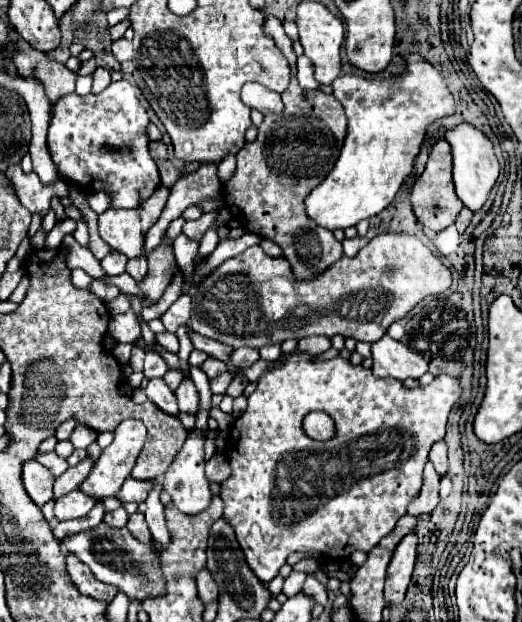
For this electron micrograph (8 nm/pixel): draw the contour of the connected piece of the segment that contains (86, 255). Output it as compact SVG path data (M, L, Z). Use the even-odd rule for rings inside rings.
M67 235L63 239L63 245L67 247L67 267L69 269L75 269L75 267L81 267L83 271L87 271L93 279L103 279L107 273L101 269L99 261L93 257L93 253L85 247L81 247L73 235Z

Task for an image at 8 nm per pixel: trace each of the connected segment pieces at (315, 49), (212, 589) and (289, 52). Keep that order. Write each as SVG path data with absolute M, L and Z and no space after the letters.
M301 1L297 7L295 23L299 27L299 37L301 37L301 45L305 49L305 55L315 65L315 79L323 85L331 85L335 81L335 77L341 73L341 45L345 39L343 21L321 3Z
M203 567L197 573L197 589L199 589L199 597L201 597L201 601L205 605L217 599L217 585L215 585L215 581L213 581L213 577L211 577L207 567Z
M267 15L265 29L291 65L291 83L281 95L285 109L279 115L267 115L259 125L257 139L253 143L245 143L237 153L237 171L233 179L225 183L223 199L231 215L247 231L259 233L283 249L283 257L291 263L297 279L309 279L323 273L343 257L341 243L329 229L315 225L315 221L307 217L303 201L307 193L311 193L333 169L347 133L347 117L343 105L339 105L333 95L299 87L295 79L297 55L293 51L293 41L283 31L283 25L275 17Z

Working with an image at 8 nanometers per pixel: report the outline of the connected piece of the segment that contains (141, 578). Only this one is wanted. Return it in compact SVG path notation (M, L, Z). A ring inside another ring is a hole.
M99 523L95 529L63 539L61 545L65 545L69 553L75 553L85 565L89 565L89 569L99 581L115 585L121 593L129 597L129 601L141 603L151 597L161 597L167 591L165 589L167 581L163 577L161 559L157 555L155 543L147 543L147 545L139 543L125 527L115 529L109 527L107 523Z

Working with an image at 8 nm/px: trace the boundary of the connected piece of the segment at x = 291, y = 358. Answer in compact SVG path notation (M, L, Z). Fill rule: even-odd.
M295 349L291 353L281 353L277 363L279 365L271 365L261 375L261 379L257 381L257 389L249 395L247 411L233 423L231 437L237 437L237 447L227 449L227 457L231 461L233 473L231 473L231 477L227 481L221 483L221 499L225 503L223 517L233 525L233 529L237 533L237 541L239 541L243 553L245 553L247 565L257 575L257 579L261 583L265 583L265 585L271 583L279 575L279 569L285 565L285 559L287 559L289 553L295 553L295 551L299 551L299 553L319 553L327 561L339 561L339 559L345 561L345 559L351 557L353 551L369 553L385 535L389 535L395 529L395 523L399 521L399 517L403 517L407 513L407 505L419 495L421 485L423 485L423 467L429 461L431 445L445 437L447 417L449 417L453 405L461 397L461 383L455 377L449 377L449 375L437 375L429 385L419 385L419 387L407 389L403 383L375 377L371 373L371 369L365 369L363 365L351 365L351 361L343 359L343 357L323 361L323 359L317 359L315 355L307 355L307 353L299 351L299 349ZM311 411L323 411L335 421L337 435L333 439L329 439L329 441L313 441L313 439L309 439L305 435L303 417L307 413L311 413Z

